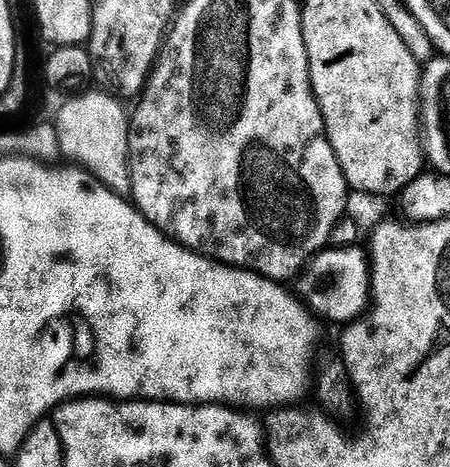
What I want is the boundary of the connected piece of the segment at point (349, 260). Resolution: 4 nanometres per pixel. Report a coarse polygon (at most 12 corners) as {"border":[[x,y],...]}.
{"border":[[359,245],[325,248],[295,283],[328,322],[369,309],[372,267]]}

